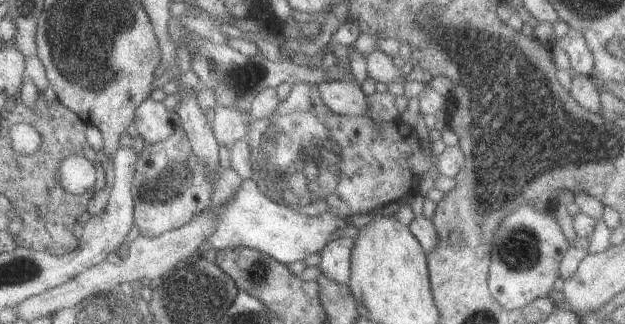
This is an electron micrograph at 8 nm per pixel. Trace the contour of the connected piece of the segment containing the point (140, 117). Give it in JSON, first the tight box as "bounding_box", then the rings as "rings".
{"bounding_box":[133,97,181,144],"rings":[[[150,97],[138,104],[133,114],[134,128],[144,143],[154,144],[168,138],[176,128],[181,128],[175,112],[168,112],[161,102]]]}

